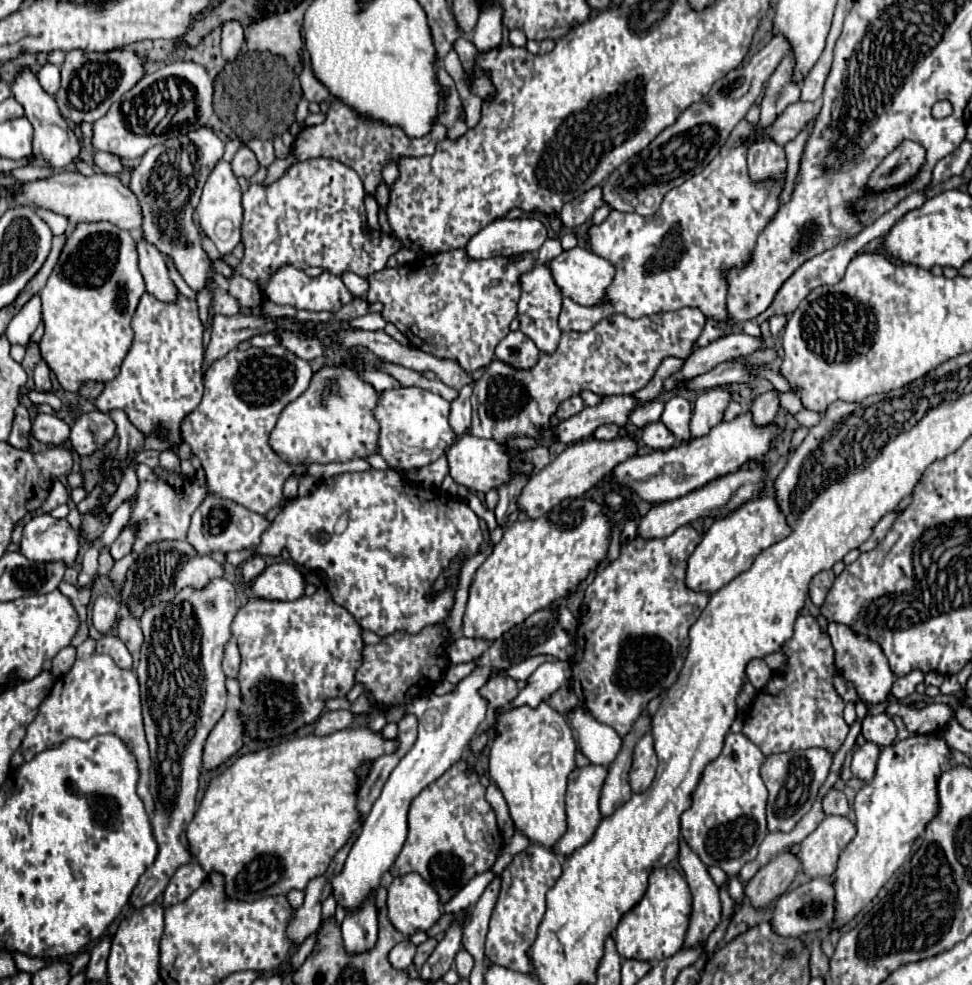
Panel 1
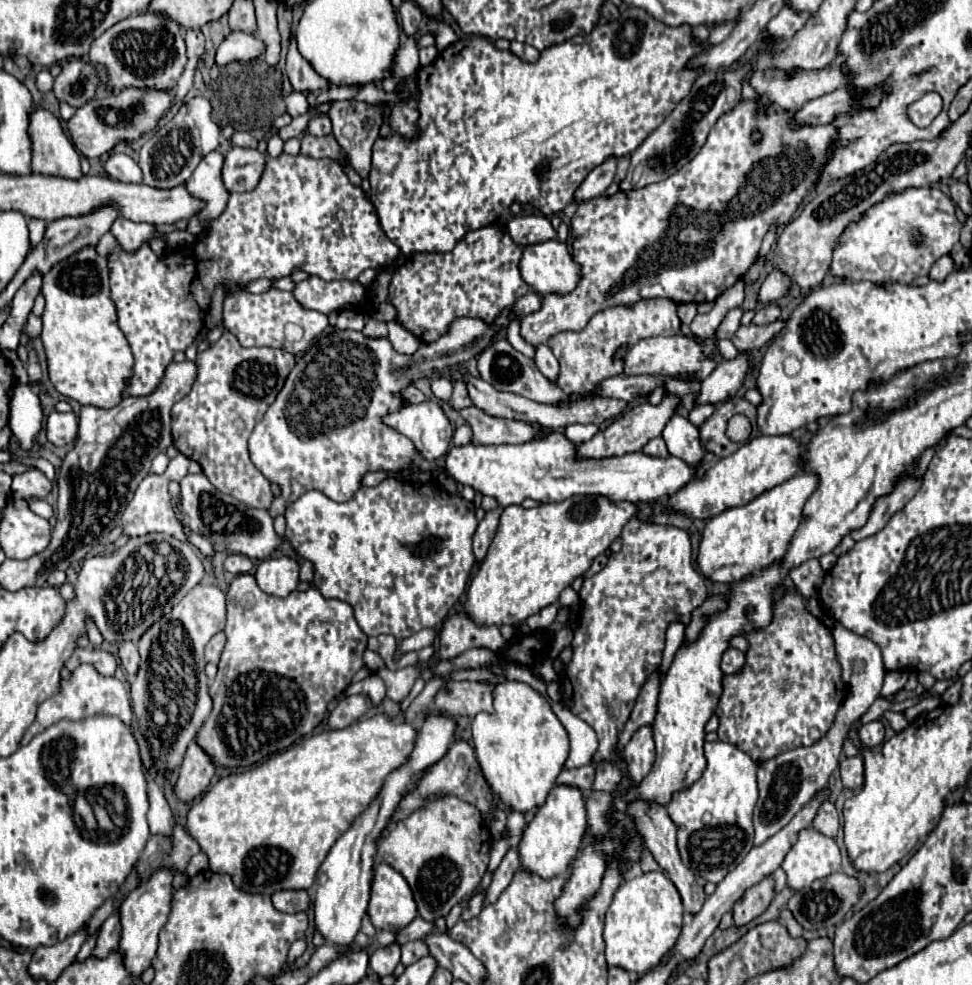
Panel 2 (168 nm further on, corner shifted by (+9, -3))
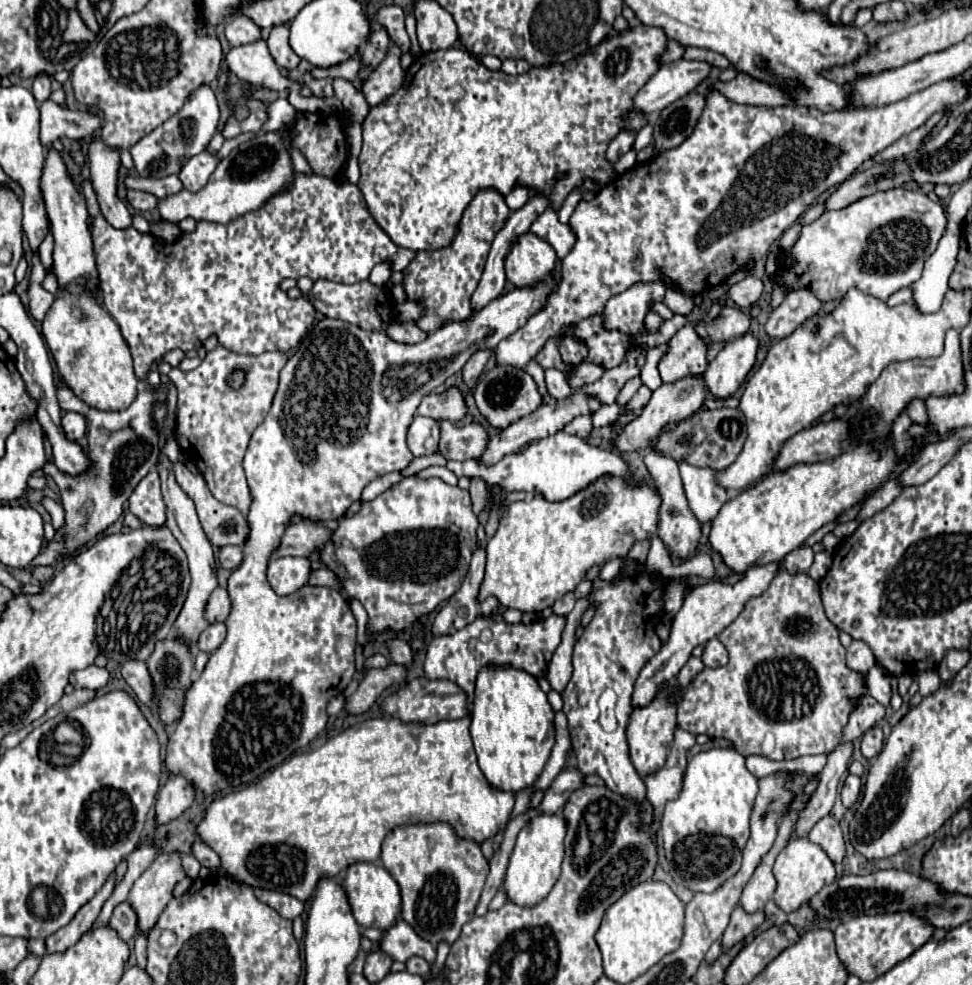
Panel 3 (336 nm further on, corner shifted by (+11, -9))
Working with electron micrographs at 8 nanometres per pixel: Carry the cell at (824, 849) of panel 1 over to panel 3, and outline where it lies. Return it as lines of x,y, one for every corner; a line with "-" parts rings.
799,837
789,841
787,847
777,855
773,865
773,875
777,879
773,901
777,903
779,909
783,909
785,913
791,913
791,911
797,911
801,905
805,905
815,893
819,893
821,887
835,881
835,867
833,867
833,861
819,845
811,843
807,837

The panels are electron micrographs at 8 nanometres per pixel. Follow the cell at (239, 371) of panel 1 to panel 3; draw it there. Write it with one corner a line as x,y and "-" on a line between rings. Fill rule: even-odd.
219,345
217,349
207,353
207,357
201,361
197,369
193,371
171,369
169,373
171,381
179,391
175,439
183,455
197,465
213,497
219,499
221,503
237,507
243,515
247,515
249,511
251,495
241,461
247,451
251,433
271,409
271,401
277,391
279,371
287,363
287,359
289,357
281,351
261,353
253,357
233,353
-
237,367
249,371
249,377
241,389
231,389
227,385
227,375

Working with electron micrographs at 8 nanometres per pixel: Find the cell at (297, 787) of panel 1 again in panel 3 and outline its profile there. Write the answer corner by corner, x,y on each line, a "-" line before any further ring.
465,715
463,719
455,719
455,721
439,721
435,725
415,725
415,723
401,723
399,719
367,719
361,723
355,723
353,727
347,727
345,731
329,737
325,741
325,745
311,749
307,753
299,753
293,755
289,761
281,763
279,767
275,767
271,773
267,773
261,781
247,785
241,791
233,791
221,799
215,799
207,813
205,819
199,823
197,833
199,837
221,857
221,867
223,873
231,873
235,875
239,881
251,885
251,887
263,887
263,889
273,889
279,893
287,893
297,897
299,901
307,901
311,897
311,893
315,891
319,879
323,877
339,877
351,863
355,861
371,861
375,863
381,855
381,843
385,839
385,835
399,827
399,825
413,825
413,823
449,823
455,831
455,835
459,835
459,839
471,839
477,845
481,845
487,839
493,839
499,831
505,829
513,805
515,805
515,793
511,791
499,791
495,789
491,783
487,783
485,775
479,773
479,765
477,765
477,755
473,751
473,743
471,743
471,735
469,735
469,721
471,717

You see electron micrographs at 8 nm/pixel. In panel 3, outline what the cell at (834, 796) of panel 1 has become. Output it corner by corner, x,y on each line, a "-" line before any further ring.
823,817
815,823
815,827
809,831
809,841
819,845
833,863
843,861
845,857
845,841
839,823
833,817

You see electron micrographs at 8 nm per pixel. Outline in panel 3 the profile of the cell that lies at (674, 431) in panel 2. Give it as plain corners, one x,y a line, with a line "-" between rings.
679,463
687,501
699,523
713,521
719,509
727,501
727,491
717,485
713,469
699,469
687,463

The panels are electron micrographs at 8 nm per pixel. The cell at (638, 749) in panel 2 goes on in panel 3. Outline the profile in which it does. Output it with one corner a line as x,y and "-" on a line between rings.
663,683
659,685
659,691
655,699
645,705
645,707
635,707
631,713
631,721
627,727
627,743
629,743
629,757
633,761
633,767
641,777
655,773
657,769
663,767
667,759
667,749
673,741
673,731
677,727
675,713
677,713
677,703
671,699
673,693
677,693
679,687
675,683

